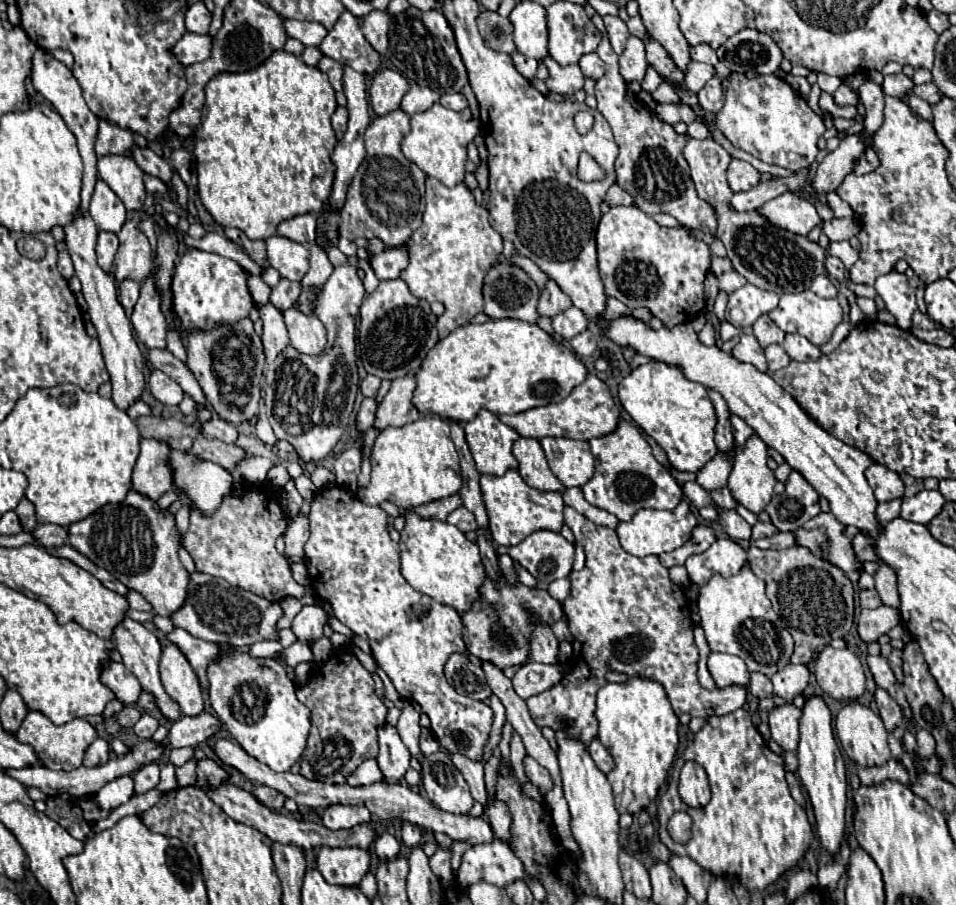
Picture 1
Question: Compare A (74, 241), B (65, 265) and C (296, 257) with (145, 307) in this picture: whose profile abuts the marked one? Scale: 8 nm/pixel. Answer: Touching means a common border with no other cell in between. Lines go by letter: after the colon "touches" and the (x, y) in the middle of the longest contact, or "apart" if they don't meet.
A: touches (132, 327)
B: apart
C: apart

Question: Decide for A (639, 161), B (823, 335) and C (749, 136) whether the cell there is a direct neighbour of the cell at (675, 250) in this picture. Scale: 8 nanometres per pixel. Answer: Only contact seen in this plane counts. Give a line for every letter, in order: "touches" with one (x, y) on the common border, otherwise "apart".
A: touches (642, 211)
B: apart
C: apart

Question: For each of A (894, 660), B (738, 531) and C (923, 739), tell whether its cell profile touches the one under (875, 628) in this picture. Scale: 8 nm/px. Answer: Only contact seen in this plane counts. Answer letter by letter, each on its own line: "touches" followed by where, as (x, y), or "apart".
A: apart
B: apart
C: apart

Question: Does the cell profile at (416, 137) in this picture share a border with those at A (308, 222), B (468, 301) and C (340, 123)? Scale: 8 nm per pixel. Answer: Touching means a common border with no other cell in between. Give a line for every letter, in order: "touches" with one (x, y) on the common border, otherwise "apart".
A: apart
B: touches (444, 183)
C: apart

